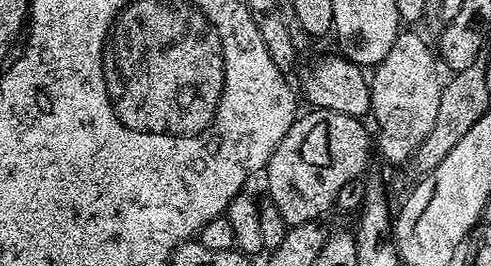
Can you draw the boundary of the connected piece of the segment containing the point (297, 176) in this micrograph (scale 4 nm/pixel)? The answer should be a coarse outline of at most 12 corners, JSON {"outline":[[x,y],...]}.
{"outline":[[311,108],[265,167],[288,227],[322,219],[364,173],[372,131]]}

